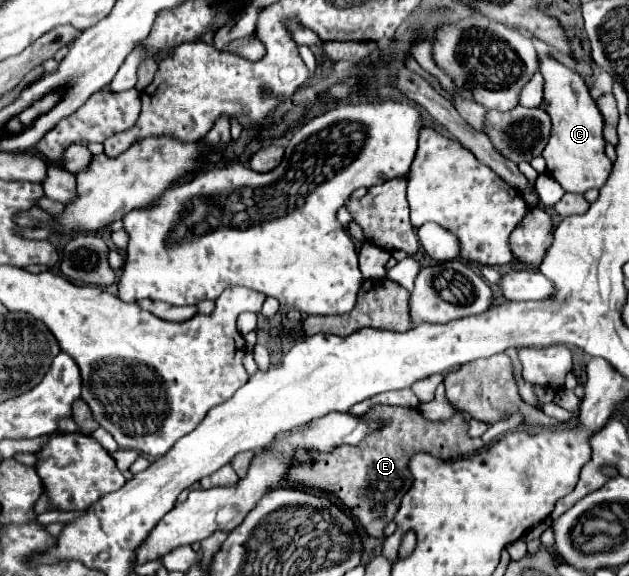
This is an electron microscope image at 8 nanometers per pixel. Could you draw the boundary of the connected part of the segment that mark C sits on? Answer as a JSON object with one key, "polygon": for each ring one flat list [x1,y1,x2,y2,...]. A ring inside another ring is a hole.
{"polygon":[[539,55,541,73,545,77,545,101,549,103,547,113,551,117,553,129,549,143,543,149,543,159,547,163,547,173,557,179,565,191,585,193,587,189,599,189,609,173,611,159,605,155,605,139,603,139,603,117,589,95,589,89,583,77,559,63,549,55]]}

